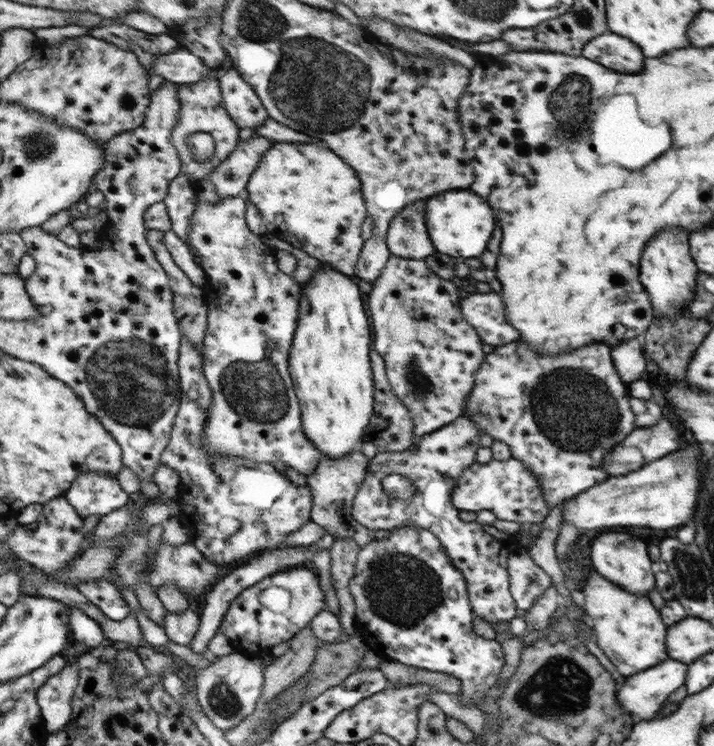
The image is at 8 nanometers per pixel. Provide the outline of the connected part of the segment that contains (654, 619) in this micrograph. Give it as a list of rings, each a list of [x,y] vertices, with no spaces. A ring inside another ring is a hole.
[[[594,569],[588,573],[583,589],[583,610],[594,630],[594,639],[619,674],[627,677],[642,673],[669,658],[666,639],[668,626],[649,597],[624,590],[624,587],[596,574]]]

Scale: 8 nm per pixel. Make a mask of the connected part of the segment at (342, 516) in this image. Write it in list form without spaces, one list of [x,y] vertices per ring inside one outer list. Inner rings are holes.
[[[352,452],[350,456],[344,456],[344,458],[340,459],[324,458],[319,466],[319,470],[313,476],[309,477],[308,484],[315,494],[313,520],[325,526],[333,534],[334,538],[349,536],[360,547],[369,542],[376,541],[370,535],[372,534],[372,530],[362,526],[351,516],[352,503],[358,487],[364,480],[369,462],[370,459],[362,452]]]

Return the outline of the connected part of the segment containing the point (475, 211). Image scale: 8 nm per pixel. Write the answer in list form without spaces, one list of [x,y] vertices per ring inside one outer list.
[[[464,188],[444,191],[428,199],[432,199],[428,222],[432,222],[431,241],[436,242],[436,251],[464,259],[480,256],[486,250],[496,226],[494,210],[486,199]]]

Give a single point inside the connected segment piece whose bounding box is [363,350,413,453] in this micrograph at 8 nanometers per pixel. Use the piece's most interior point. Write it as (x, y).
(390, 428)

